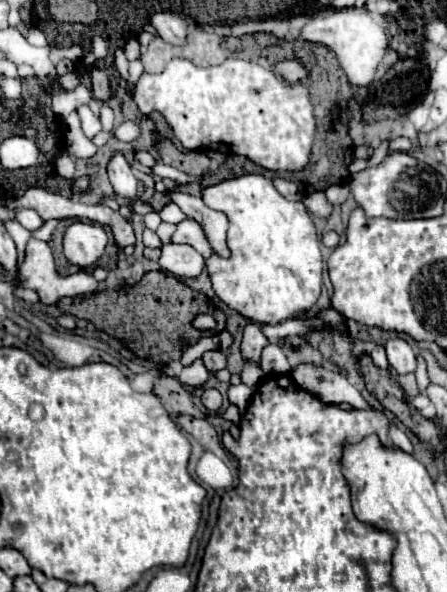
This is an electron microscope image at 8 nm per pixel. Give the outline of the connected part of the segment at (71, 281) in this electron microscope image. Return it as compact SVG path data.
M29 238L25 248L25 262L19 268L21 284L39 294L43 304L55 304L65 296L91 294L97 290L97 280L85 270L79 270L73 276L61 276L53 264L51 248L45 242Z

